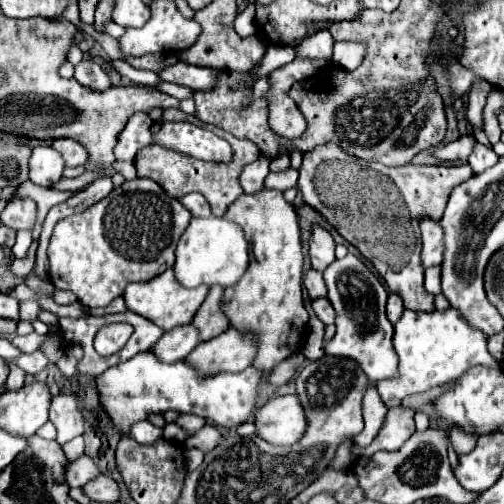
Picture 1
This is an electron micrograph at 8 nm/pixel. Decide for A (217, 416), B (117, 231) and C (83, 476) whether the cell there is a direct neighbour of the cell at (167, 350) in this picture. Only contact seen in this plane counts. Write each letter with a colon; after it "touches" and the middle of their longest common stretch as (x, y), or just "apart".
A: touches (165, 360)
B: apart
C: apart

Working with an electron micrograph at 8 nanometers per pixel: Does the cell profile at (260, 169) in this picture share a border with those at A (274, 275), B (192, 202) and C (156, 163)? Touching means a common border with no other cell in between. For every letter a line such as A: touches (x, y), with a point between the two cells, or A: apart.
A: touches (255, 192)
B: apart
C: touches (242, 171)

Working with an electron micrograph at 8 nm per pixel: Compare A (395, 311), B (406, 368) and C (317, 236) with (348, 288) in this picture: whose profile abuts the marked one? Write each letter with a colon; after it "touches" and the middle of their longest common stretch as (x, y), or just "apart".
A: touches (385, 310)
B: touches (397, 357)
C: touches (328, 265)

